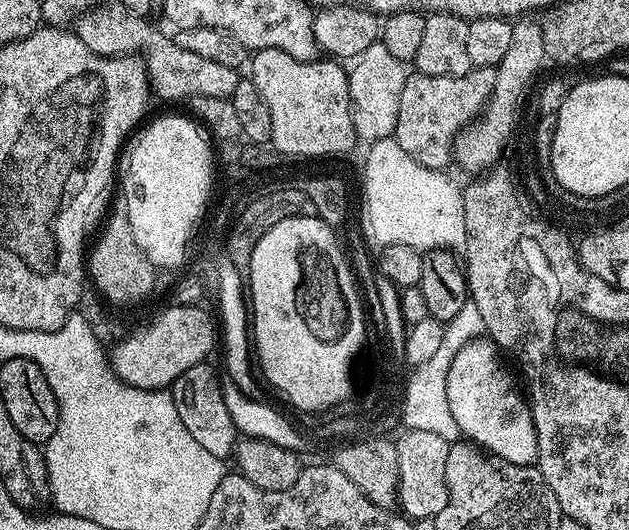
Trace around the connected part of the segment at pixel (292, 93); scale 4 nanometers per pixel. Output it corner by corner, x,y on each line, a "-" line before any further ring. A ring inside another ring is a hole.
258,49
252,54
251,79
267,103
271,115
269,141
276,152
287,151
295,156
312,151
349,153
359,138
351,119
349,75
346,66
333,59
300,61
282,49

